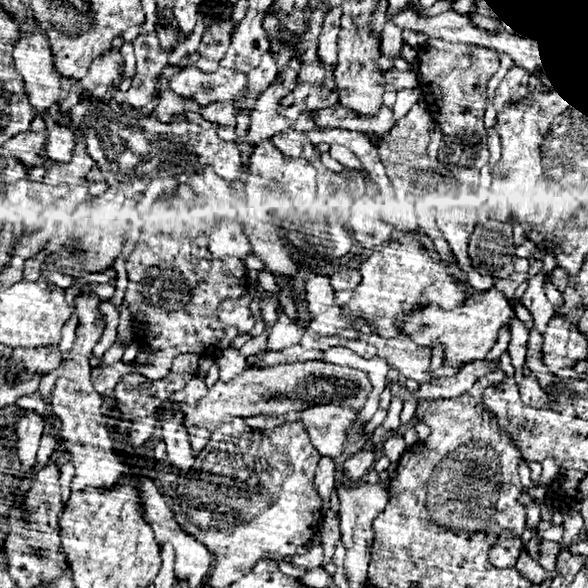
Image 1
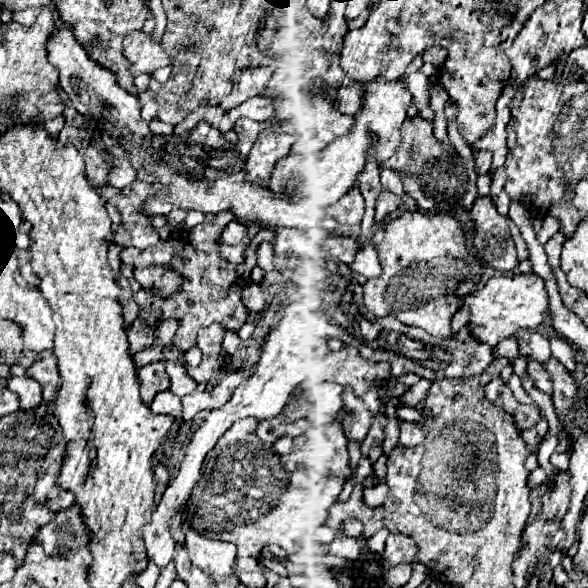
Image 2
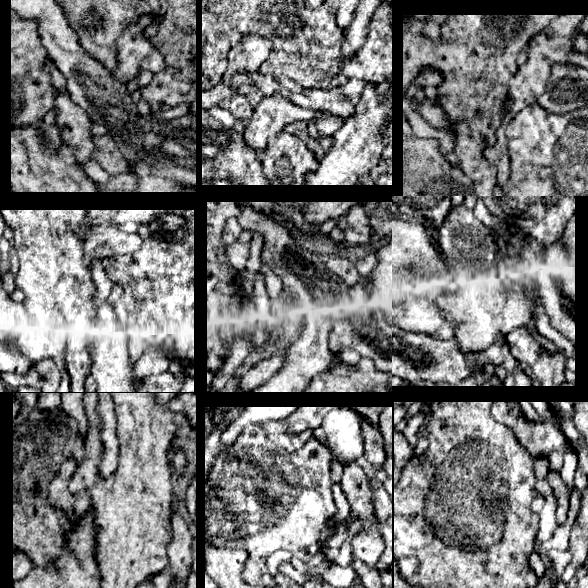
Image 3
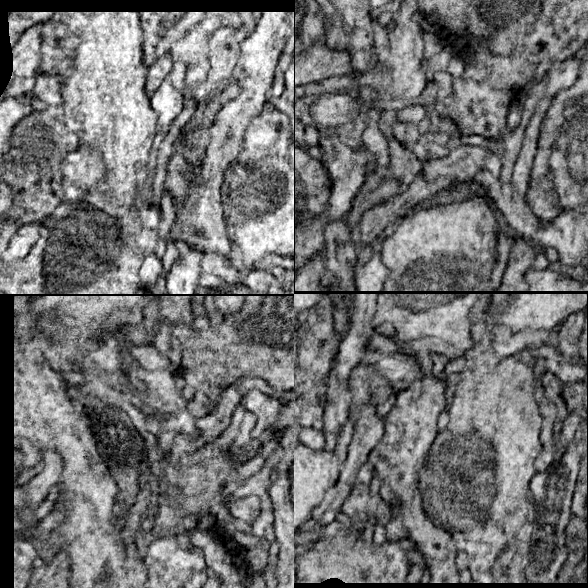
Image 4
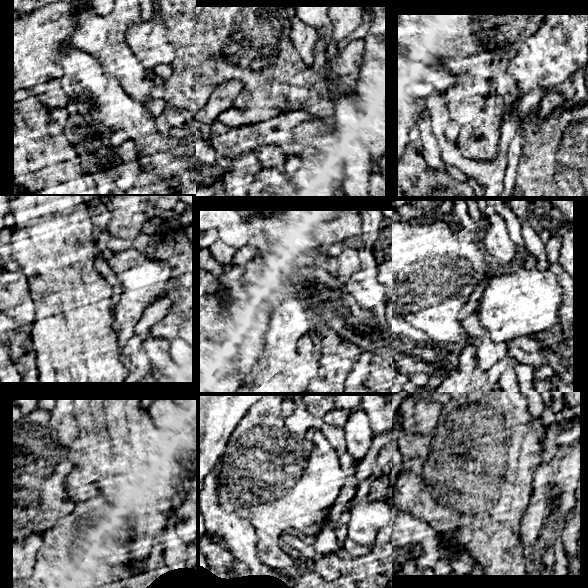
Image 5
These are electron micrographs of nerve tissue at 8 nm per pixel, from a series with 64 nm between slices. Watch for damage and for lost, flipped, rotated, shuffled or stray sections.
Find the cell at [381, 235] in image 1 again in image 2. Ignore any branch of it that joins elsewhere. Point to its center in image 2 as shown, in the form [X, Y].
[349, 211]

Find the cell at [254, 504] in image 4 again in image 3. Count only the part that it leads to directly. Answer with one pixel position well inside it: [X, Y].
[231, 231]

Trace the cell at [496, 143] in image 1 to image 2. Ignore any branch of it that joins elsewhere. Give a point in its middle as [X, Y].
[496, 141]

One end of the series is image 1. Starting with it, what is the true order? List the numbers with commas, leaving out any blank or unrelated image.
1, 3, 2, 5, 4

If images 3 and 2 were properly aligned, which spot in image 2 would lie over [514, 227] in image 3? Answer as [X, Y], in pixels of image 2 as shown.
[536, 224]

